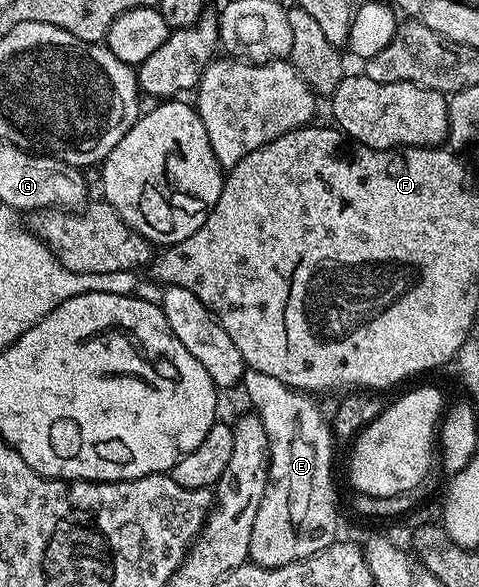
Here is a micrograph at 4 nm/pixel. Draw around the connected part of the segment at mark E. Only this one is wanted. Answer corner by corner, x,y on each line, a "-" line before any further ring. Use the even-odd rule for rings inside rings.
247,370
246,374
243,375
241,386
246,387
247,393
250,394
250,399
254,402
255,407
253,407
253,410
261,419
266,430
266,436
270,439
270,465
266,481
266,492
264,493
264,501
260,501
260,509
256,513
256,525
252,525
252,545
250,546
249,562
261,567
283,567
289,563
294,563
297,559
307,559
309,555
320,553
332,541
332,535
329,535
326,531
334,531
338,527
338,499
334,496
334,455
336,455
334,436
328,426
327,416
322,416
321,409
310,400
313,398
309,394
276,381
276,377
268,377
268,373
251,370

